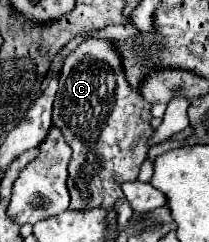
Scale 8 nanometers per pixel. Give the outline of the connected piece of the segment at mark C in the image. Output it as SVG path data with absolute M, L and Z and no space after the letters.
M87 39L75 51L67 55L61 69L59 79L59 93L55 95L53 103L53 125L57 125L65 137L65 141L73 149L73 157L69 163L69 195L71 203L69 209L107 209L107 221L111 225L117 223L115 203L123 197L121 185L125 181L137 179L139 167L147 159L151 149L149 139L153 135L151 129L151 103L143 101L131 85L127 85L123 63L119 53L115 53L115 43L111 39Z

